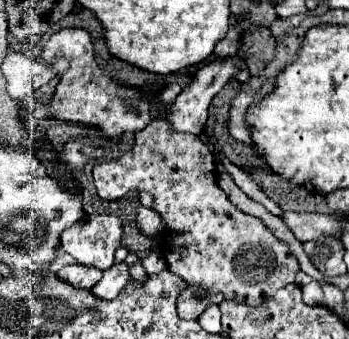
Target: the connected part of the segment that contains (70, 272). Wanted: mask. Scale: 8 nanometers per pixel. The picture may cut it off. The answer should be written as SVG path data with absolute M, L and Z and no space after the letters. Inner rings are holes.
M74 263L74 265L64 265L58 273L60 279L72 283L74 287L94 287L100 279L102 279L102 271L96 269L96 267L88 267L88 265L80 265L80 263Z

